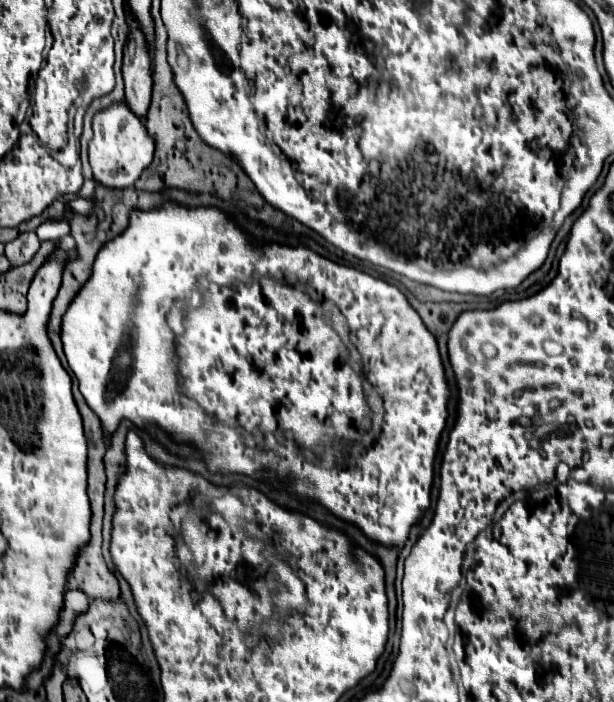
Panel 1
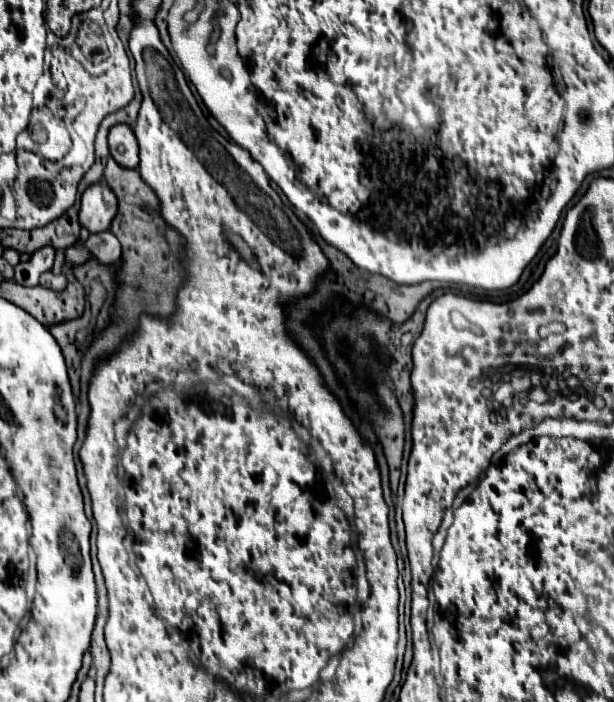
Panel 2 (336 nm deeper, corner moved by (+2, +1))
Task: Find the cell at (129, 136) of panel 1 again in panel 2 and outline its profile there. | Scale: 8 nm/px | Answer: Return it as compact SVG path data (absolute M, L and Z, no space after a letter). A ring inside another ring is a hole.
M98 181L92 183L84 195L82 195L82 207L80 207L80 223L90 233L106 231L118 211L118 199L114 191L108 187L108 183Z

